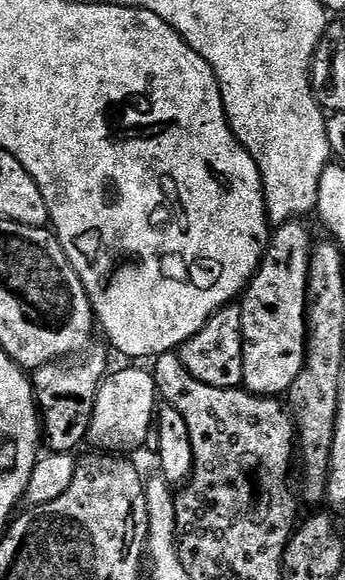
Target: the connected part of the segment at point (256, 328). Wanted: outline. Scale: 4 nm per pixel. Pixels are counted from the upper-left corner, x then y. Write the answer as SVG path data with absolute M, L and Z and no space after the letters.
M301 220L273 230L261 267L240 301L243 331L243 379L246 392L255 397L281 398L289 394L306 362L308 322L306 288L310 282L312 240Z

